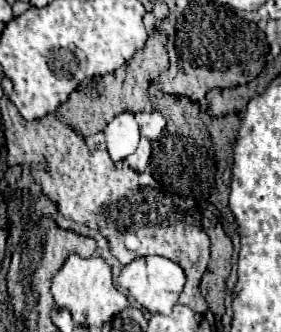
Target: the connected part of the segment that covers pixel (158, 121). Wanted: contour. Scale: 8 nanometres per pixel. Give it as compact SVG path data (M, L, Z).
M156 110L154 112L138 112L136 122L140 126L140 134L150 140L158 140L158 136L162 134L162 130L166 126L166 118Z

